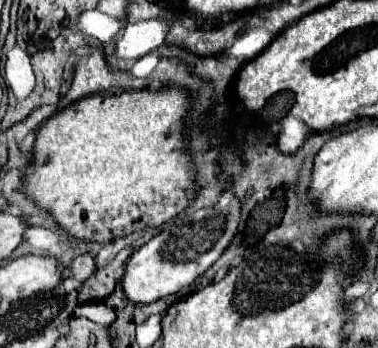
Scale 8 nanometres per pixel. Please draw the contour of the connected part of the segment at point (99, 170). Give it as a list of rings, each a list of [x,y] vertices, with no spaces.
[[[141,89],[141,91],[125,91],[121,95],[103,95],[103,97],[85,97],[83,101],[75,101],[71,103],[67,109],[55,113],[53,117],[49,117],[41,129],[35,133],[35,143],[33,143],[33,161],[25,167],[23,171],[23,179],[21,179],[21,191],[23,195],[39,209],[45,209],[53,215],[53,219],[57,221],[57,225],[69,235],[75,237],[77,241],[97,241],[97,243],[109,243],[115,239],[121,239],[125,235],[131,235],[135,231],[145,231],[151,227],[159,227],[165,221],[173,219],[175,215],[179,215],[191,201],[193,201],[193,193],[189,189],[193,189],[193,171],[191,171],[191,159],[187,155],[183,155],[185,151],[185,139],[183,139],[183,115],[187,111],[187,95],[181,89]]]

